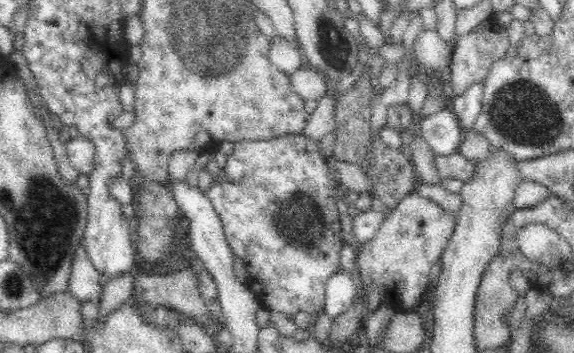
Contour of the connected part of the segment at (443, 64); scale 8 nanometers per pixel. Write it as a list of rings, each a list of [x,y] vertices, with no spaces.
[[[425,29],[415,41],[414,56],[426,73],[447,75],[450,72],[450,58],[455,49],[452,43],[447,43],[433,29]]]

